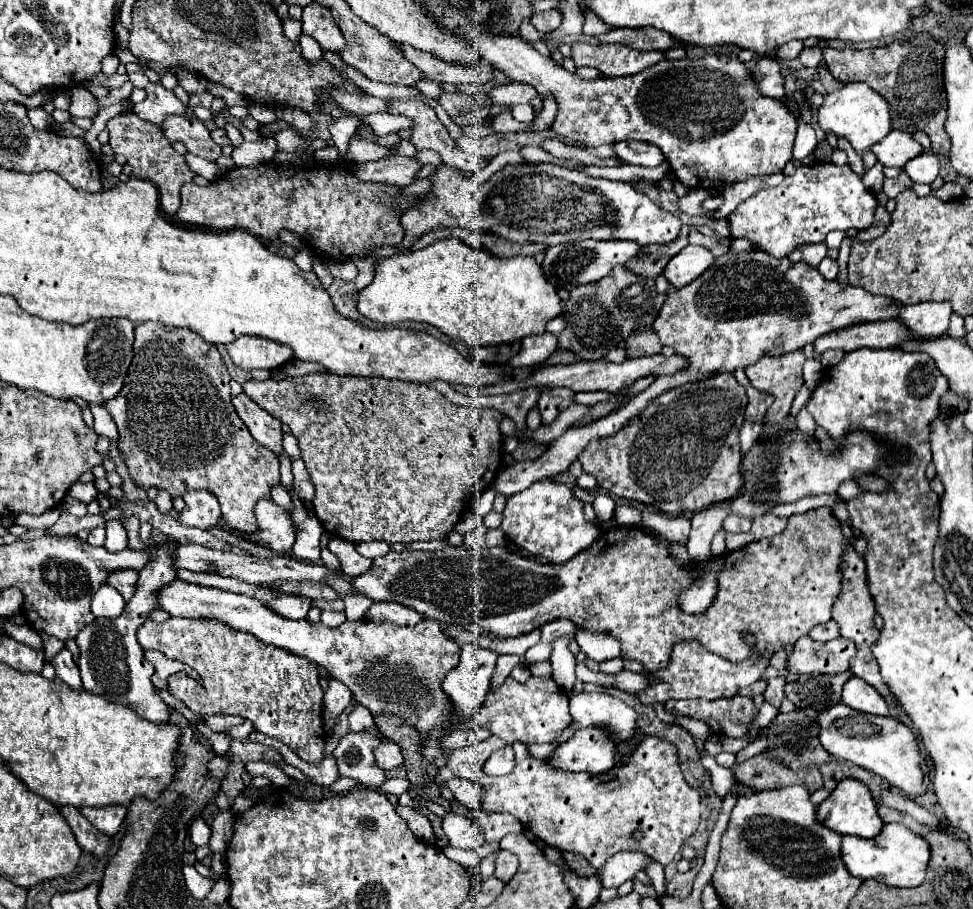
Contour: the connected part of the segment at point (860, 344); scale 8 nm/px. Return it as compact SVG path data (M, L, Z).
M898 320L876 322L876 324L852 324L852 328L840 328L840 332L828 332L828 336L820 336L820 340L814 340L814 352L822 354L824 350L836 350L836 348L842 348L846 352L860 348L894 348L908 336L912 334Z

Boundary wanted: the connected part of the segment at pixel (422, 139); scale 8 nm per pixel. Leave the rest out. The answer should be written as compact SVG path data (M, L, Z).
M388 98L386 102L388 102L388 112L390 112L390 114L406 116L406 118L412 120L412 126L410 126L410 132L412 132L410 142L414 144L416 150L426 150L426 148L428 148L428 150L434 150L444 164L454 166L454 168L464 170L464 172L476 172L478 168L482 168L482 162L480 162L478 158L474 158L474 156L470 156L468 152L464 152L464 150L450 138L446 126L438 120L436 110L434 110L430 104L422 102L420 98L400 98L400 100Z

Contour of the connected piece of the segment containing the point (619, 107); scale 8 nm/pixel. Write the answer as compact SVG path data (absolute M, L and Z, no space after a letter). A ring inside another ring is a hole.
M492 36L484 40L474 40L474 46L482 52L486 62L494 64L514 82L526 82L536 88L540 96L552 96L558 104L558 114L552 122L552 130L582 146L602 146L620 140L642 140L656 144L672 166L672 172L686 188L720 188L734 182L744 182L750 176L764 178L778 174L792 160L792 144L796 138L794 114L774 98L766 98L756 88L752 80L752 70L738 56L716 56L708 54L704 58L682 58L682 60L662 60L636 76L622 78L596 78L580 80L576 74L558 66L550 56L536 52L520 36Z

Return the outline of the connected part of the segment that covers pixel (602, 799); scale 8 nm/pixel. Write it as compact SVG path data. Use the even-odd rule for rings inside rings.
M498 736L458 748L448 756L448 768L456 776L484 786L485 811L516 816L546 846L560 852L582 854L594 868L602 868L610 856L624 850L644 852L666 866L678 856L680 846L700 824L700 794L686 784L676 748L660 738L646 736L628 764L594 776L584 772L560 772L544 760L532 758L526 744L520 742L512 744L516 754L514 770L506 776L488 776L484 764L488 756L500 748L504 748L504 740ZM634 830L642 830L644 838L634 840Z

